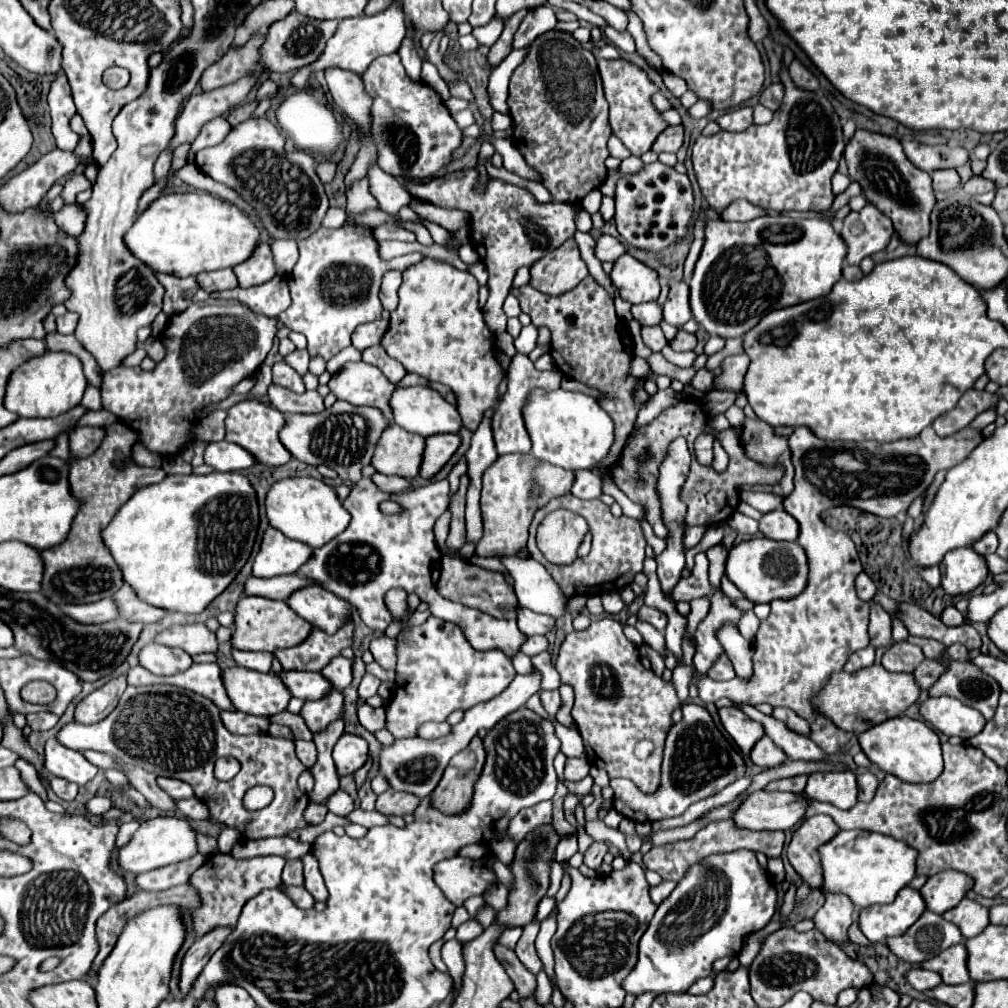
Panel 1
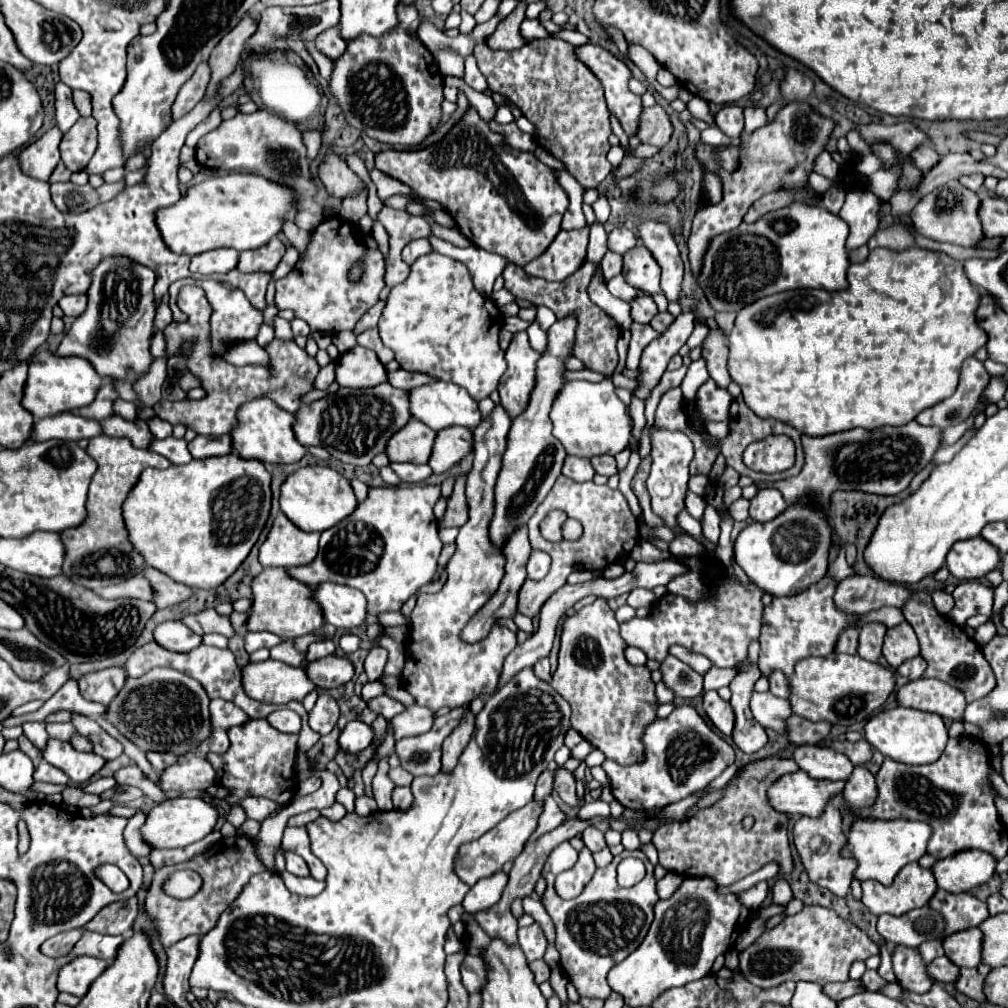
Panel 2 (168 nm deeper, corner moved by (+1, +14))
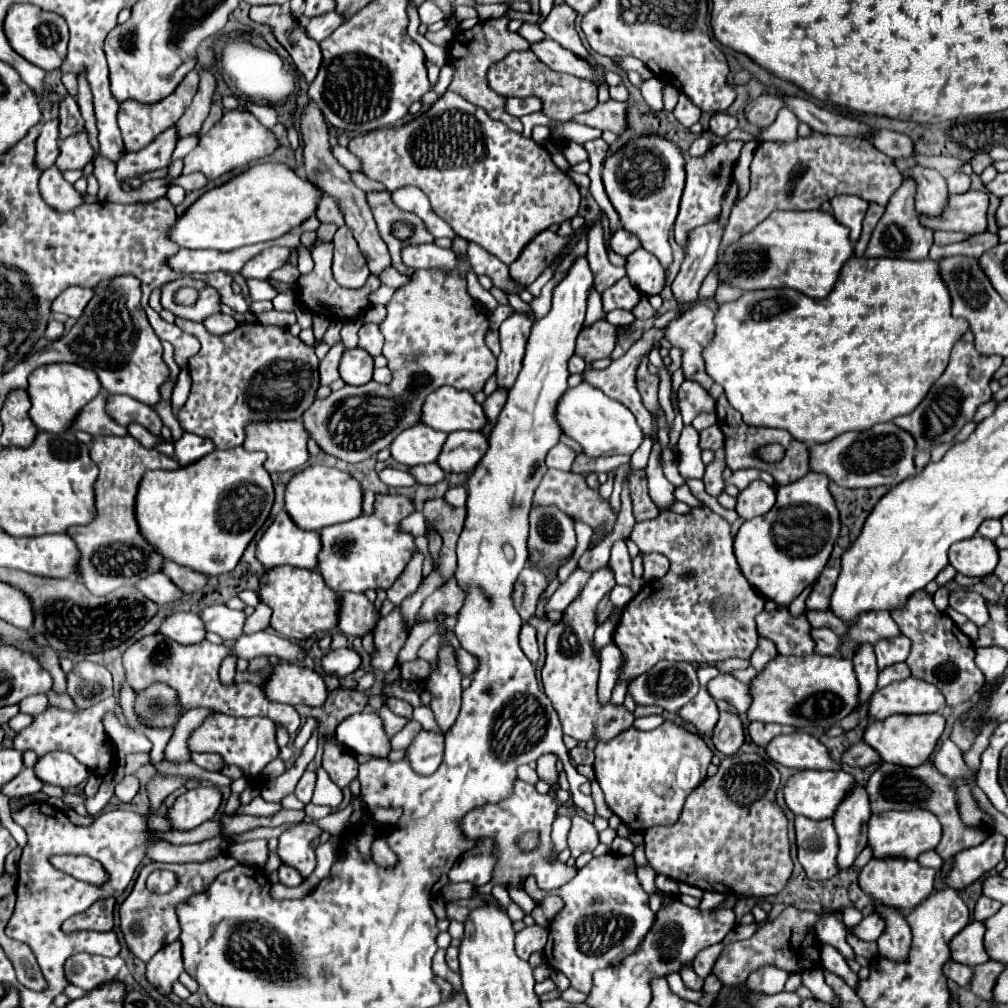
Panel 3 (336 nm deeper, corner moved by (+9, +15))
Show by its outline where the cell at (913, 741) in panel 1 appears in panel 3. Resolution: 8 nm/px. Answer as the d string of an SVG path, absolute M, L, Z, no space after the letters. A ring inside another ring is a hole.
M939 713L929 715L891 715L883 721L871 721L865 729L865 743L869 743L885 763L903 767L919 767L935 751L935 745L945 729L945 717Z

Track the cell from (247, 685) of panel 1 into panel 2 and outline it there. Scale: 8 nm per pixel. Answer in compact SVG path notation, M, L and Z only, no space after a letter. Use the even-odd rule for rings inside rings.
M277 660L249 662L247 666L241 666L241 684L245 694L249 694L249 698L259 702L271 702L271 704L287 704L291 700L303 700L305 694L309 694L315 688L303 668L293 668Z

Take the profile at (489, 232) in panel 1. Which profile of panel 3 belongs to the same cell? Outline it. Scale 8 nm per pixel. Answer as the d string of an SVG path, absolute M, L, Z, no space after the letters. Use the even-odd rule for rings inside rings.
M445 91L413 121L357 135L349 141L347 149L361 161L361 171L369 179L383 183L385 189L395 191L403 185L419 187L429 197L433 213L449 223L457 237L481 245L503 263L513 263L537 233L549 229L553 223L561 225L575 217L579 209L579 187L551 161L551 153L543 145L521 133L513 133L505 123L491 119L485 109L451 91Z

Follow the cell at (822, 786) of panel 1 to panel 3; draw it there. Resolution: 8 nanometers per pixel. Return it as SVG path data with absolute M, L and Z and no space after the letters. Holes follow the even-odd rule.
M795 731L789 735L777 735L769 741L765 747L771 761L793 767L793 769L841 769L839 763L835 763L829 757L829 751L823 743L819 743L813 735L807 735L803 731Z

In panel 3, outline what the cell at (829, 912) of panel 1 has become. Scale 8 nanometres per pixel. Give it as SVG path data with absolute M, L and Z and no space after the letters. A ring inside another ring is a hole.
M795 817L799 863L809 879L825 881L833 877L837 869L837 833L833 821L813 821L809 817Z

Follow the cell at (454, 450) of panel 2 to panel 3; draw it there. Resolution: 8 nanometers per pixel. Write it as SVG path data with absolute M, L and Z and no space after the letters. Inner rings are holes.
M449 433L449 441L445 441L437 463L447 473L471 473L487 449L489 441L483 433Z

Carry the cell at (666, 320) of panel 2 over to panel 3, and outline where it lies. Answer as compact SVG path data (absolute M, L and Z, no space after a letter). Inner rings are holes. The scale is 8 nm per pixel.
M641 295L639 303L633 307L631 313L635 315L635 319L651 319L651 317L655 317L655 309L649 305L649 301L647 301L645 295Z

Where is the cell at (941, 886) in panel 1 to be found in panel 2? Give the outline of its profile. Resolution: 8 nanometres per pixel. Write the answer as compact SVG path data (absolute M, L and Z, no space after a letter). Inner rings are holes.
M963 850L961 854L937 860L931 870L939 888L947 892L969 892L995 874L995 864L997 862L993 862L991 854Z

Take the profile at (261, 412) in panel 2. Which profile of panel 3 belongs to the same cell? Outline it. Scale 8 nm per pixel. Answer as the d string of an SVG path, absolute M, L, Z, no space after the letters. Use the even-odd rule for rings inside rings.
M271 421L249 425L243 449L267 453L265 469L269 473L285 473L307 463L309 433L303 421Z

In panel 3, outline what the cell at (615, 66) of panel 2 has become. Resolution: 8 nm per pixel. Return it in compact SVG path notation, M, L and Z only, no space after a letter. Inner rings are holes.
M543 39L539 43L533 43L531 51L537 55L539 61L543 61L553 71L569 73L569 75L575 75L575 77L581 77L581 79L589 79L595 85L603 79L603 75L601 75L597 65L591 65L591 63L579 59L571 51L563 49L557 41Z

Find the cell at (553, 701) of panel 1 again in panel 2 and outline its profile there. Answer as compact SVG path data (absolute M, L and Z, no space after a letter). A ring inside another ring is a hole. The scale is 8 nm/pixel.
M543 658L541 662L537 662L537 666L533 668L535 676L543 682L551 682L551 670L549 670L549 658Z

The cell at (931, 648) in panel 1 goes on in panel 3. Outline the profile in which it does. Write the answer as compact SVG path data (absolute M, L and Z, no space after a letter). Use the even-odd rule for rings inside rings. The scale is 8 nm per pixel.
M927 591L917 593L917 597L913 597L905 609L897 609L897 613L891 613L891 617L899 625L901 633L911 639L911 653L905 661L911 669L911 675L935 685L943 693L949 707L969 701L981 689L981 671L973 661L975 651L971 639L961 633L951 617L933 605L933 597Z

